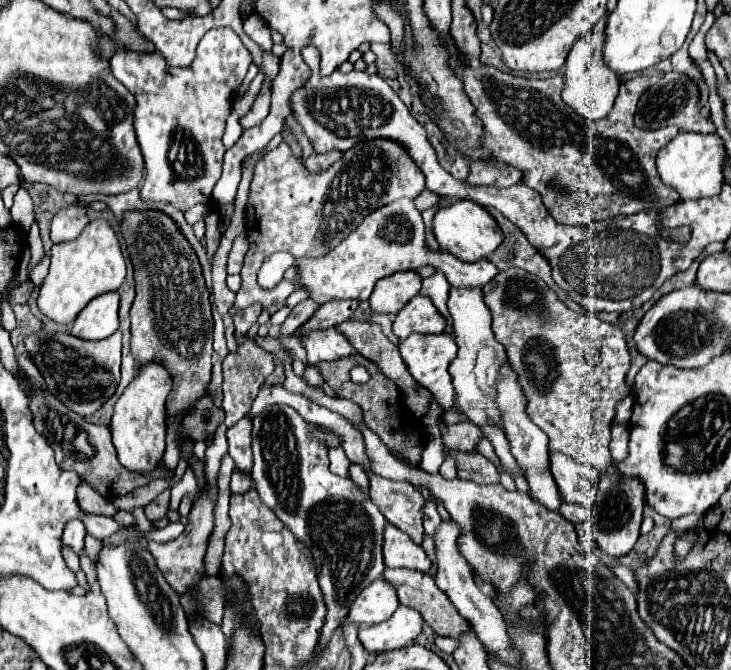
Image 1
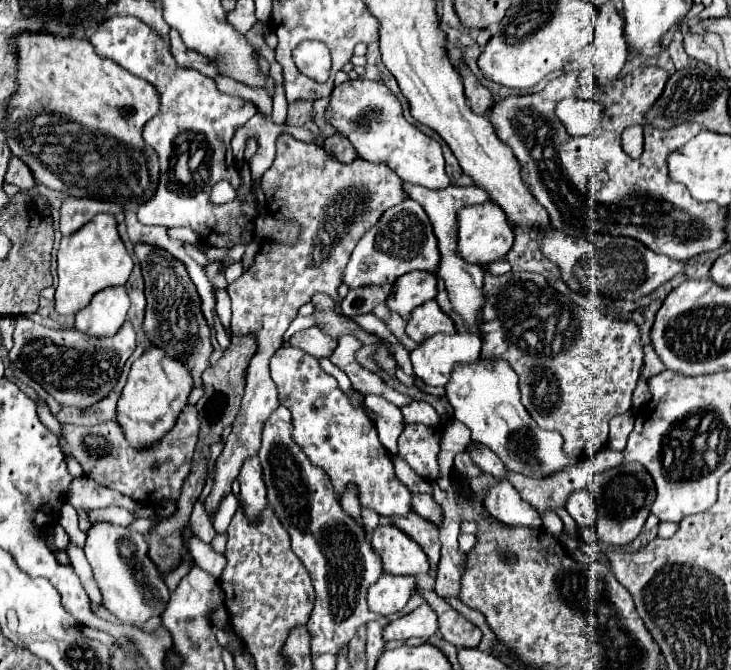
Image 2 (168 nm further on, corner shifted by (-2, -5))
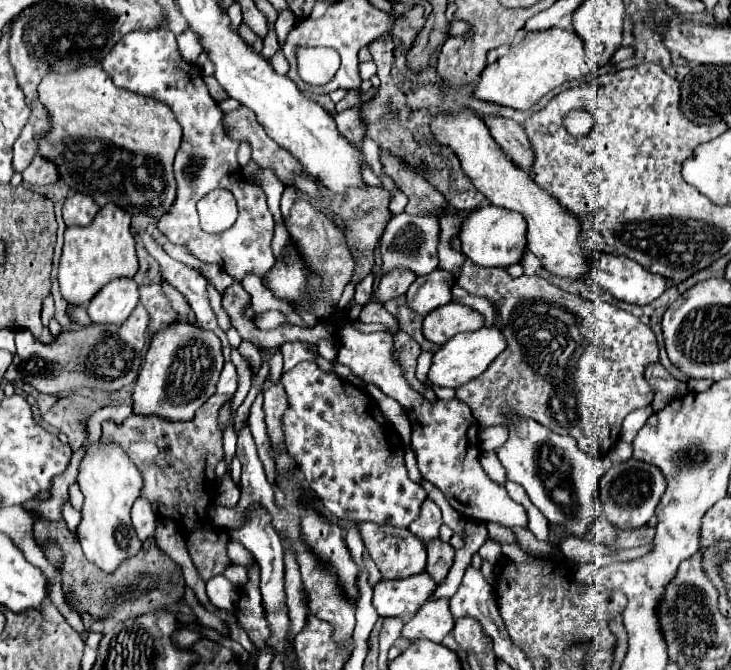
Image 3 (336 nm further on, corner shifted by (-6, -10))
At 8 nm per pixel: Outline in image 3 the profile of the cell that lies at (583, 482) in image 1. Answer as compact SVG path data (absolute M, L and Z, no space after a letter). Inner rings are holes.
M598 518L588 528L588 532L592 534L592 540L596 544L604 544L604 546L612 546L616 542L616 536L618 536L618 528L614 528L606 518Z

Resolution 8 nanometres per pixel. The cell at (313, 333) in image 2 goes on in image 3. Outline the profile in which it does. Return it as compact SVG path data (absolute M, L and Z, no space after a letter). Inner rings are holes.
M286 342L286 344L282 344L280 350L282 350L282 358L284 358L282 372L288 372L290 368L294 368L296 364L300 364L304 360L314 360L314 354L310 354L306 344L302 344L302 342Z

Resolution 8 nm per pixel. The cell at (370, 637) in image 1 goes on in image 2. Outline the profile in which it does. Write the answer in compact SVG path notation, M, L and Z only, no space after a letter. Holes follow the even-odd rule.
M420 605L418 609L414 609L412 613L406 613L402 617L398 617L396 621L388 623L384 627L384 641L406 641L410 637L432 637L438 629L436 623L436 613L428 607L428 605Z

